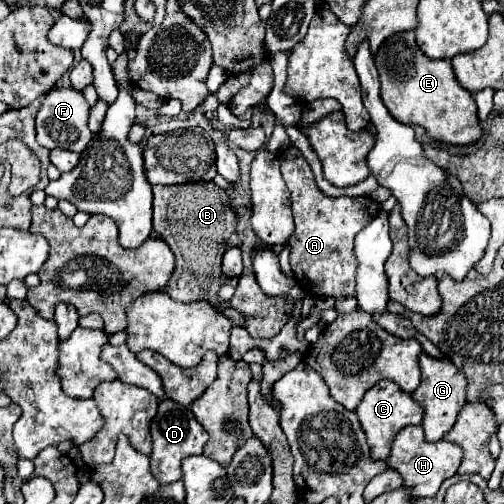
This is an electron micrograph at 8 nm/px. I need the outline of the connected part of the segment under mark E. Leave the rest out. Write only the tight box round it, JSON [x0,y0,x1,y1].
[374,30,482,146]

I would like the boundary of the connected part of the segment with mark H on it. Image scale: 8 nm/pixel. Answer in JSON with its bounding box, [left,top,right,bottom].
[386,426,462,498]

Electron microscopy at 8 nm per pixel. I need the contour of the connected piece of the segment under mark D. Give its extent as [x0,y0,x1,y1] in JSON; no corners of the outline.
[150,400,208,484]

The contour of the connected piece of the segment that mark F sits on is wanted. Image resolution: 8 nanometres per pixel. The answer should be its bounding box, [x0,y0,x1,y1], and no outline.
[36,88,92,152]

